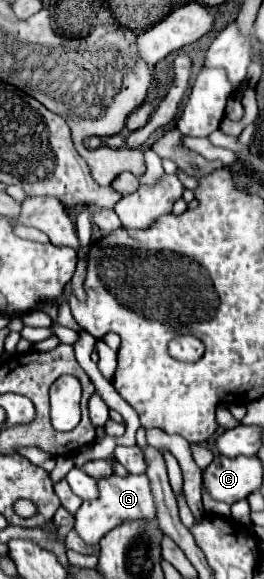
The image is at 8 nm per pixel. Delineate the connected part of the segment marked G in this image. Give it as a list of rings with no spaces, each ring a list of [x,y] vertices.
[[[127,473],[125,477],[109,475],[97,479],[97,483],[99,483],[99,497],[93,501],[83,501],[83,505],[75,513],[75,531],[87,545],[97,545],[99,539],[105,533],[109,533],[109,529],[119,527],[125,521],[139,521],[139,519],[153,521],[157,517],[151,483],[145,473],[143,475]]]

